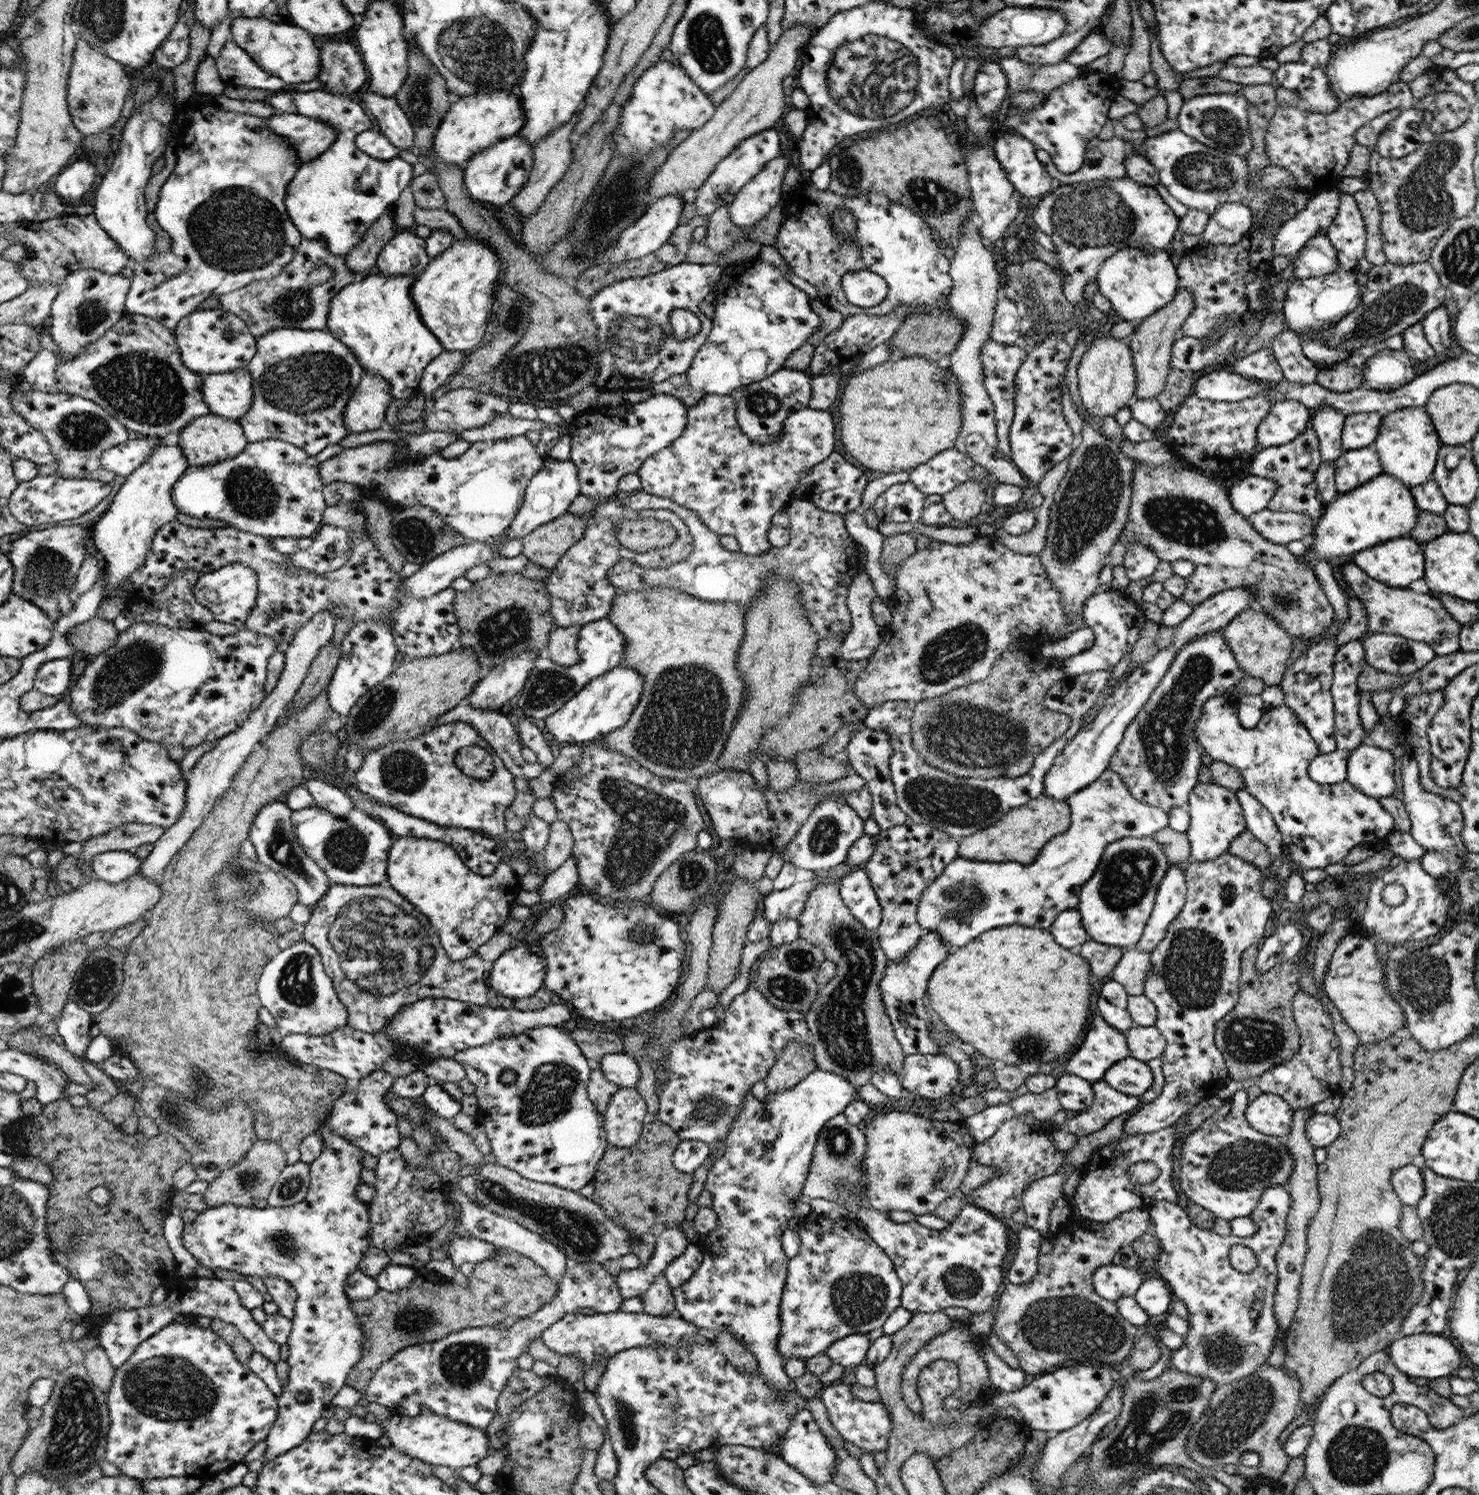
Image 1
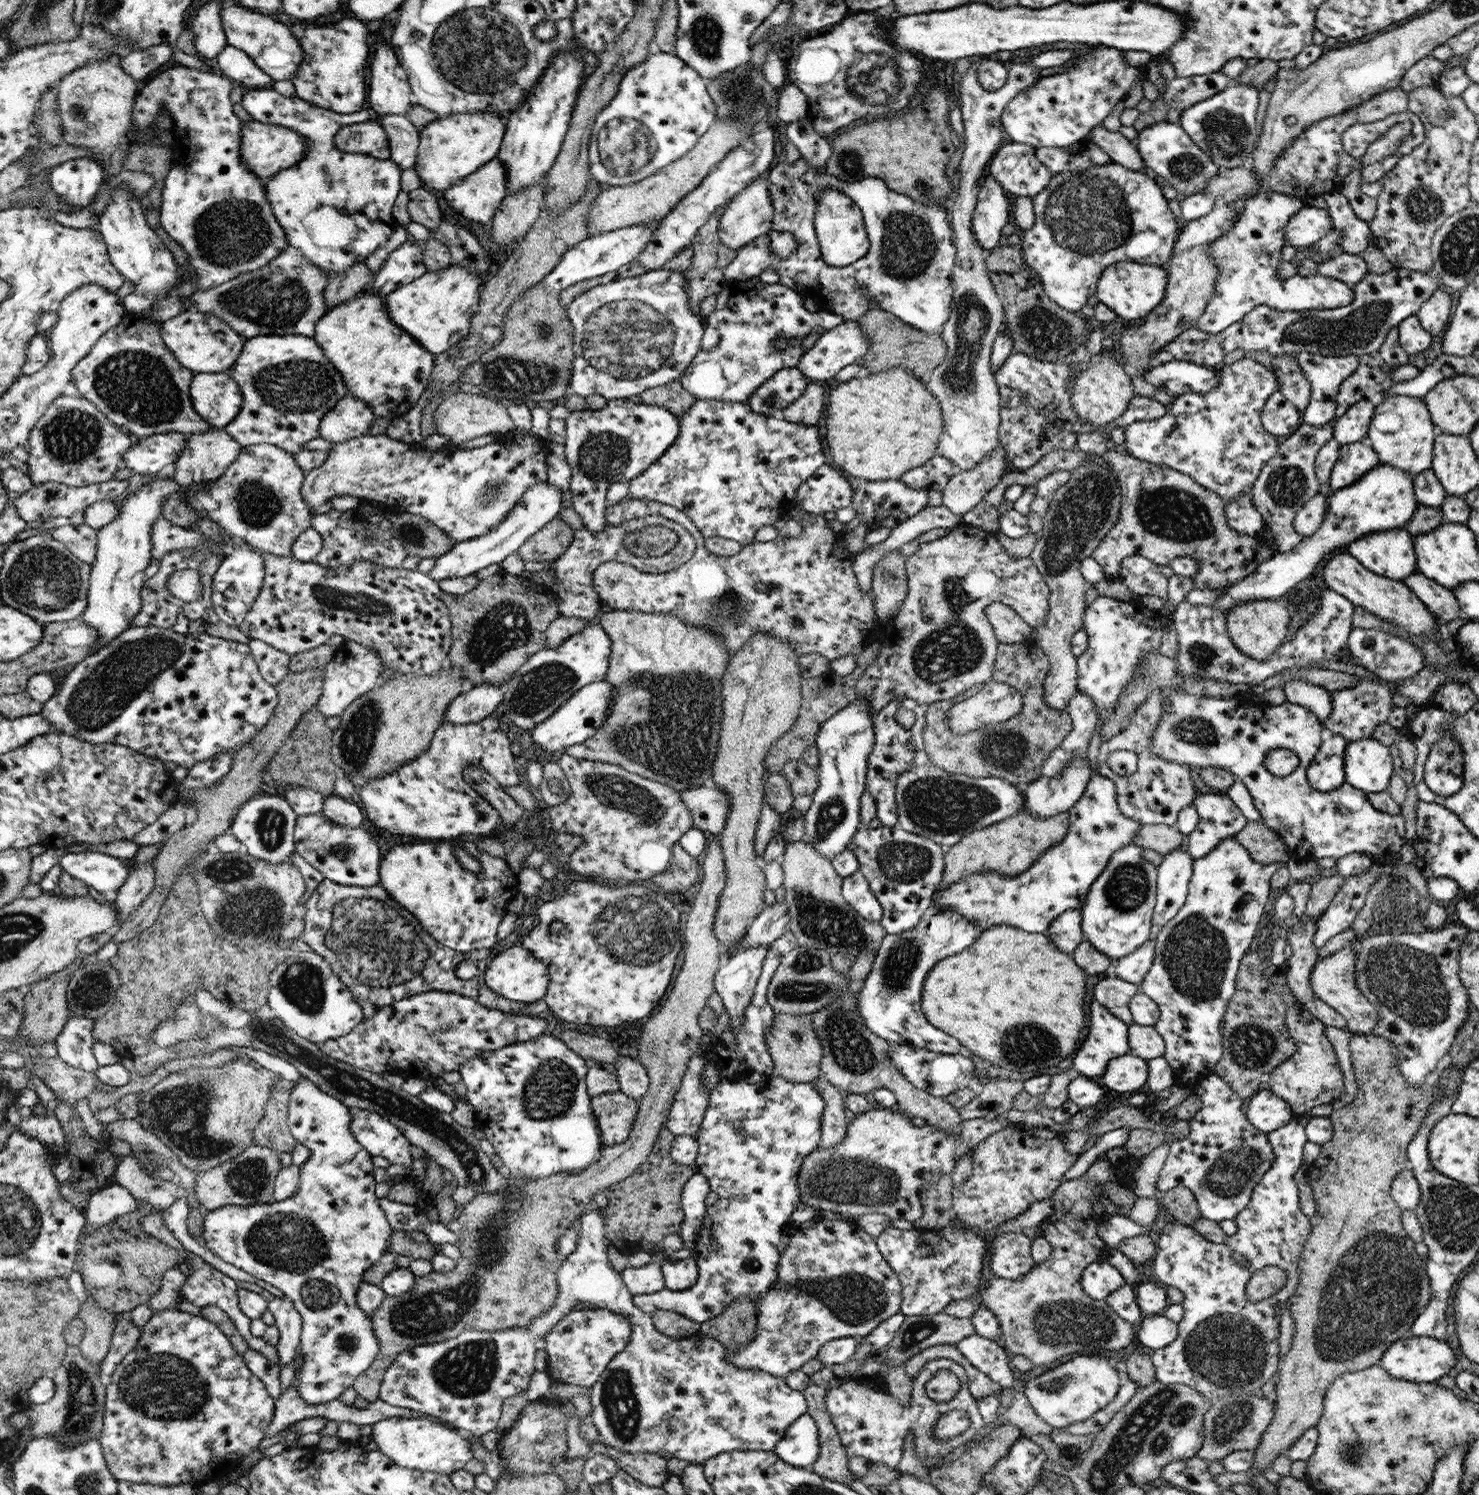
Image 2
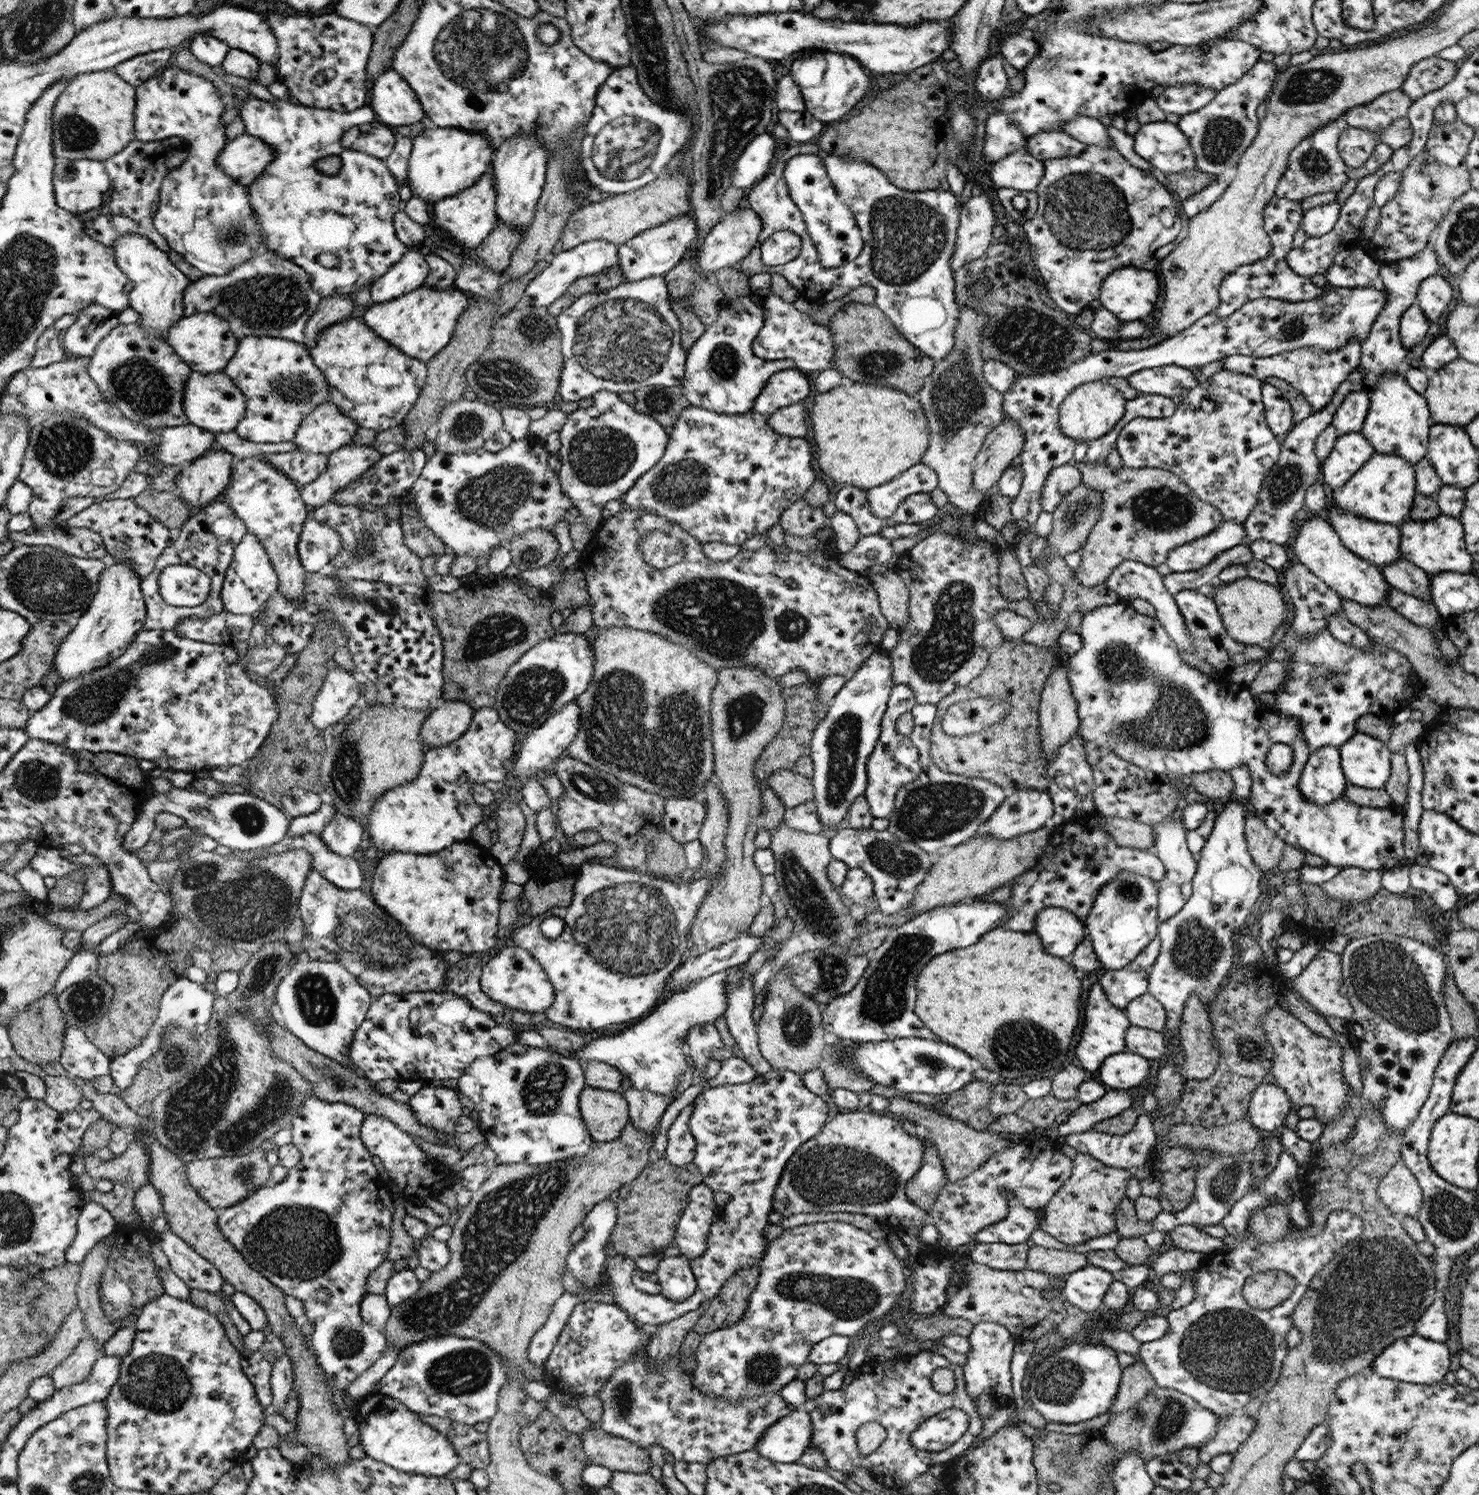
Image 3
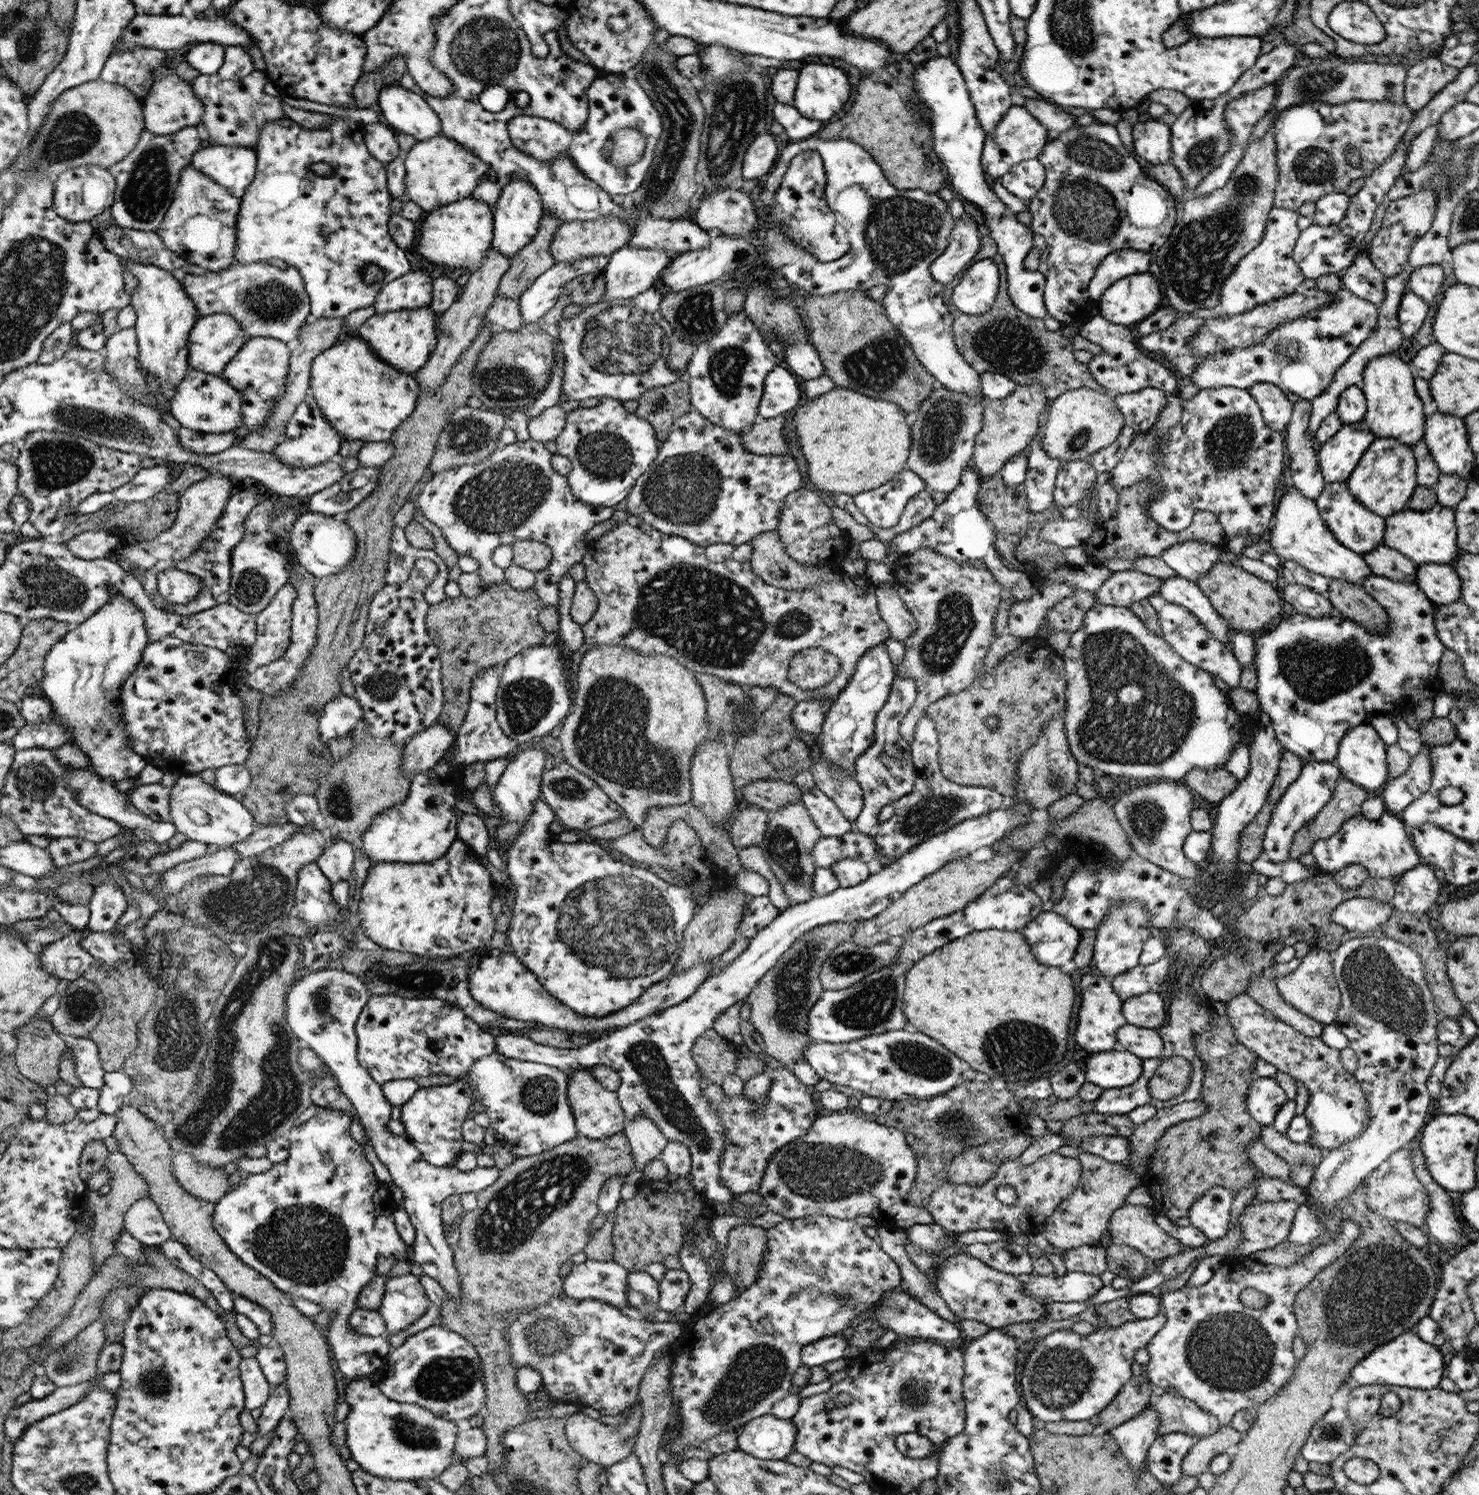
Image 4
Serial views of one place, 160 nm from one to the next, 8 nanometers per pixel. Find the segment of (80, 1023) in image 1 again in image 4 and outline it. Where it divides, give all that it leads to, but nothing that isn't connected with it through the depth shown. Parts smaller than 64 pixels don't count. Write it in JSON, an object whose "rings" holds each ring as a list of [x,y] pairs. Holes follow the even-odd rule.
{"rings":[[[63,1036],[67,1046],[72,1048],[74,1056],[74,1070],[81,1086],[101,1089],[104,1086],[104,1074],[106,1072],[100,1065],[98,1047],[87,1037]]]}

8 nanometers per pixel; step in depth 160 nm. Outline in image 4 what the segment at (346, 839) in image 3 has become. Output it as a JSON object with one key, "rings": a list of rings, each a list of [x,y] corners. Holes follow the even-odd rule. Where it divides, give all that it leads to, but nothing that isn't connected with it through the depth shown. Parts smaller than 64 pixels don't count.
{"rings":[[[332,840],[332,845],[327,846],[315,862],[333,884],[347,880],[354,868],[355,848],[348,840]]]}

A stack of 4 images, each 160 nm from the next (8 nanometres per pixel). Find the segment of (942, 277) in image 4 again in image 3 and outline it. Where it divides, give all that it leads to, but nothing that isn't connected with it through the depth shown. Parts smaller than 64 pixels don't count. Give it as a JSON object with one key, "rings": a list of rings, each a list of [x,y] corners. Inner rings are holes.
{"rings":[[[986,193],[974,195],[965,205],[960,205],[959,226],[955,238],[955,249],[951,256],[951,270],[980,258],[995,241],[992,230],[998,222],[990,196]]]}

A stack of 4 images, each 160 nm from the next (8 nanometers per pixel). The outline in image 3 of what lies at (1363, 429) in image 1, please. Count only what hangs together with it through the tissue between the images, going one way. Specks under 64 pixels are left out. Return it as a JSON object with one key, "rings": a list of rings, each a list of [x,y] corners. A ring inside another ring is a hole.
{"rings":[[[1365,392],[1350,393],[1337,408],[1331,423],[1342,435],[1361,431],[1369,406],[1368,394]]]}

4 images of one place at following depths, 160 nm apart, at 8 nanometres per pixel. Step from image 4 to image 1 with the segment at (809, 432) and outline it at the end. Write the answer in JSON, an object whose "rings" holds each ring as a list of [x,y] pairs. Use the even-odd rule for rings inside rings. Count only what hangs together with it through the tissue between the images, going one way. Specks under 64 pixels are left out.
{"rings":[[[908,357],[898,362],[883,361],[868,370],[853,374],[840,395],[840,442],[872,476],[910,471],[928,462],[939,452],[955,446],[962,426],[961,392],[956,377],[934,361]]]}

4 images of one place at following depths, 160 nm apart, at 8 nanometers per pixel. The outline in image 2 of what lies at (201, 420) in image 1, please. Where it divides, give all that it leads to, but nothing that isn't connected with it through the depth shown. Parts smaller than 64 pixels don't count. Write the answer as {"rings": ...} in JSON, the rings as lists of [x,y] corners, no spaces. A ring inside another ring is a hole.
{"rings":[[[213,427],[208,432],[190,434],[187,438],[187,445],[184,447],[183,452],[180,453],[179,460],[174,463],[170,472],[181,488],[216,481],[223,476],[242,450],[243,446],[240,446],[240,443],[236,442],[234,437],[223,428]]]}

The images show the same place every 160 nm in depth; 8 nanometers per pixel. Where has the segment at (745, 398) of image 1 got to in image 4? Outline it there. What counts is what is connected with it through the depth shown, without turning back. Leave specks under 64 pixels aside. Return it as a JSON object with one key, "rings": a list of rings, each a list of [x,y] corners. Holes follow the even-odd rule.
{"rings":[[[782,365],[768,373],[763,398],[759,402],[759,414],[764,419],[779,417],[796,408],[800,404],[800,398],[802,392],[796,378]]]}

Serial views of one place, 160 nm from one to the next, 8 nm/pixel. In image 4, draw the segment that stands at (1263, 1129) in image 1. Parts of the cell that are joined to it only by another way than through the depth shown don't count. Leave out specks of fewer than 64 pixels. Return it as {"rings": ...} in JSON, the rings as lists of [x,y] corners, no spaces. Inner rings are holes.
{"rings":[[[1275,1077],[1255,1078],[1250,1082],[1246,1109],[1248,1114],[1261,1125],[1272,1125],[1275,1116],[1286,1104],[1287,1097]]]}

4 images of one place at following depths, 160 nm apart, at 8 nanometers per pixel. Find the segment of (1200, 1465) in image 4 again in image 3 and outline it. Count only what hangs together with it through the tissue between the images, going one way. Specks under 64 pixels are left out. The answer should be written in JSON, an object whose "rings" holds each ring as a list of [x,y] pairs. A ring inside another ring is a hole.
{"rings":[[[1238,1409],[1226,1418],[1220,1417],[1213,1440],[1199,1448],[1199,1461],[1209,1463],[1219,1454],[1233,1454],[1254,1430],[1255,1424],[1245,1409]]]}

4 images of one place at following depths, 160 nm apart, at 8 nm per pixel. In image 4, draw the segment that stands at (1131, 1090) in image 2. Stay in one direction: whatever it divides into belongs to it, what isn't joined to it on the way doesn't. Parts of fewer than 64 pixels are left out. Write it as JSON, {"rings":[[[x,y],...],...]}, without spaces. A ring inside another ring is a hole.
{"rings":[[[1121,1049],[1088,1053],[1082,1064],[1087,1082],[1103,1089],[1122,1088],[1136,1083],[1142,1075],[1143,1061]]]}

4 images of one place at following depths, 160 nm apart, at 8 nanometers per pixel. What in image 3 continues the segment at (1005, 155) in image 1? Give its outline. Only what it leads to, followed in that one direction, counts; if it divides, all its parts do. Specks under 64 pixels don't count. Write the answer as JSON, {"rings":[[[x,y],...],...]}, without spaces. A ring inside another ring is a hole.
{"rings":[[[1022,147],[1008,157],[992,163],[989,172],[996,188],[1035,192],[1043,177],[1044,165],[1040,159],[1030,155],[1027,147]]]}

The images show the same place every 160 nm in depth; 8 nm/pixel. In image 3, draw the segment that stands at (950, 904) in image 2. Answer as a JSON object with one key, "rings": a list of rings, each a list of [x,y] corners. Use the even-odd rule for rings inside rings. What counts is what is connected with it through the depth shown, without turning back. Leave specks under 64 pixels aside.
{"rings":[[[1094,810],[1061,826],[1045,846],[1036,866],[1011,882],[1013,893],[1004,902],[1009,906],[1009,917],[1002,926],[1004,929],[1032,933],[1036,913],[1050,907],[1070,910],[1084,923],[1101,887],[1125,870],[1137,872],[1156,884],[1165,877],[1165,866],[1153,850],[1118,846],[1110,839],[1101,816]]]}

